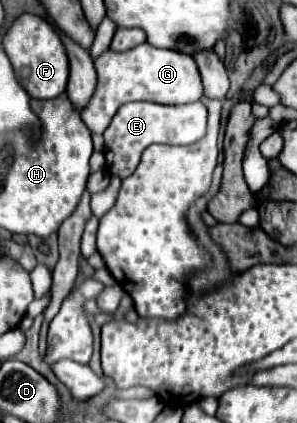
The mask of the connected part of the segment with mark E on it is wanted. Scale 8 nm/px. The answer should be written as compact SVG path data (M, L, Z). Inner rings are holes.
M126 103L118 109L112 123L104 131L106 147L106 169L110 175L120 175L120 179L132 175L140 163L142 151L152 143L168 145L192 145L206 135L208 109L204 103L188 105L160 105L160 103Z

